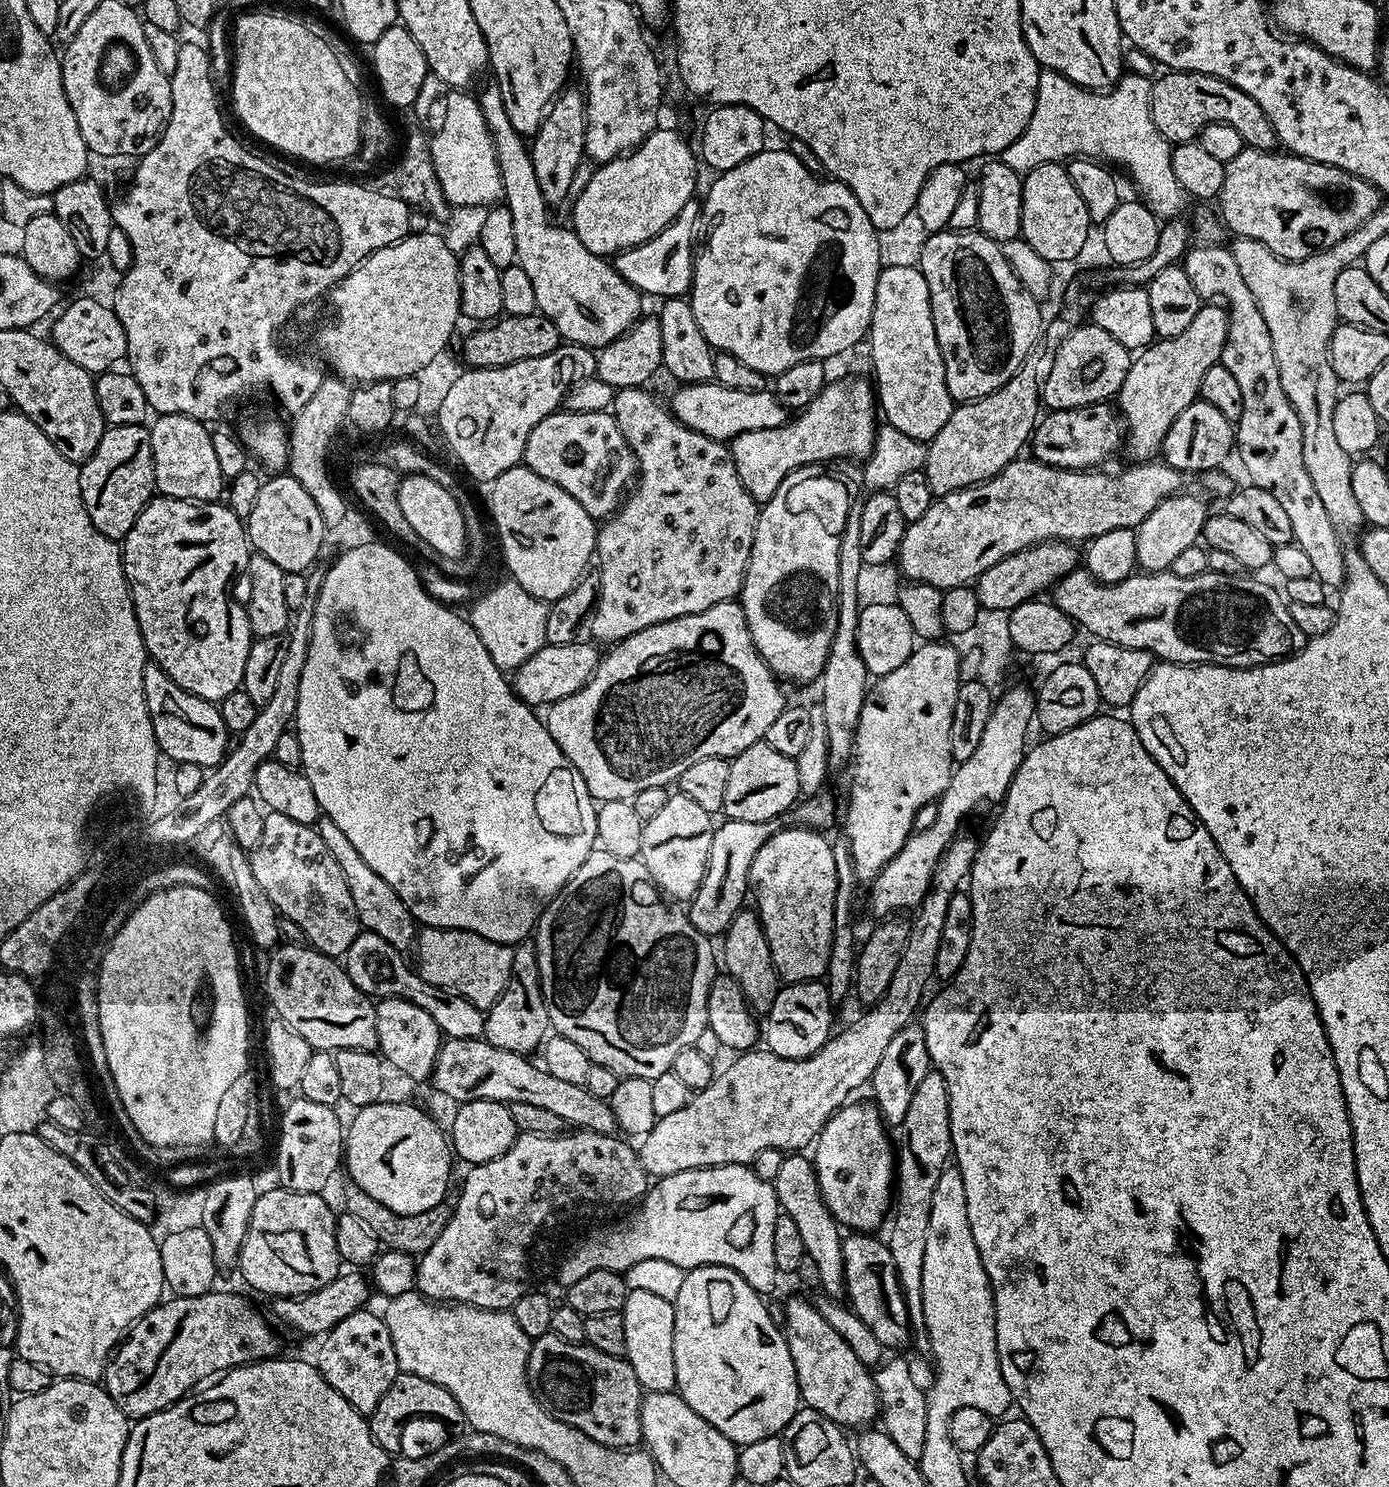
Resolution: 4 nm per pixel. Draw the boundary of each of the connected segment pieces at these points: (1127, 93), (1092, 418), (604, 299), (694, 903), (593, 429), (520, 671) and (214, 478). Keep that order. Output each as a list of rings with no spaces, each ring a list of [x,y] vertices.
[[[1041,71],[1034,114],[1030,114],[1030,122],[1022,134],[1002,153],[1003,159],[1008,162],[1064,162],[1074,156],[1087,156],[1113,165],[1121,164],[1132,175],[1141,192],[1142,203],[1156,217],[1179,217],[1190,200],[1182,186],[1178,186],[1178,178],[1174,178],[1173,145],[1162,138],[1158,126],[1154,126],[1150,114],[1151,97],[1149,77],[1124,74],[1111,88],[1093,90],[1079,88],[1057,72]]]
[[[1111,403],[1087,404],[1077,408],[1053,408],[1045,411],[1036,421],[1030,441],[1030,456],[1046,466],[1092,470],[1103,465],[1100,463],[1110,459],[1116,451],[1121,451],[1125,435],[1123,419]]]
[[[492,78],[489,84],[483,84],[479,85],[478,99],[482,118],[492,135],[494,154],[504,183],[502,200],[510,210],[510,218],[514,218],[516,264],[526,272],[534,286],[539,315],[550,318],[567,343],[602,349],[640,320],[641,293],[630,286],[622,274],[618,274],[615,263],[598,254],[590,254],[571,227],[564,225],[563,228],[548,217],[550,205],[538,187],[529,145],[522,133],[514,130],[510,123],[500,83]]]
[[[777,818],[766,822],[738,822],[725,819],[724,825],[717,827],[712,834],[710,858],[706,866],[706,874],[692,895],[686,908],[686,915],[690,923],[709,938],[723,937],[728,931],[730,922],[745,907],[744,896],[749,895],[750,862],[754,862],[754,854],[766,846],[766,842],[786,827],[783,819]]]
[[[557,410],[542,418],[534,430],[530,430],[530,438],[526,438],[526,450],[522,461],[523,467],[534,470],[542,478],[554,482],[554,486],[562,486],[586,514],[593,518],[607,518],[620,507],[634,477],[637,475],[636,456],[630,450],[626,438],[622,438],[622,430],[618,430],[618,422],[611,411],[607,412],[570,412]]]
[[[545,643],[544,648],[538,650],[538,654],[530,654],[530,658],[526,658],[526,662],[522,662],[522,666],[516,668],[510,680],[512,687],[516,689],[517,696],[533,706],[539,706],[539,704],[551,706],[557,704],[562,698],[570,698],[570,694],[582,690],[582,686],[590,682],[594,670],[599,666],[602,652],[595,643],[580,643]]]
[[[157,415],[155,419],[150,424],[150,442],[156,492],[179,500],[219,501],[225,495],[226,481],[220,469],[218,454],[214,454],[212,432],[204,429],[207,427],[201,421],[189,416]]]

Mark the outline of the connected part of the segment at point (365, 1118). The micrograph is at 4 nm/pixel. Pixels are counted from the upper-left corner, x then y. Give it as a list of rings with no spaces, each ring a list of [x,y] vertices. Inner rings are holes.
[[[384,1103],[359,1109],[352,1125],[347,1125],[342,1153],[347,1175],[370,1198],[382,1202],[382,1206],[390,1206],[400,1216],[422,1214],[449,1195],[448,1179],[454,1161],[449,1137],[423,1107]]]

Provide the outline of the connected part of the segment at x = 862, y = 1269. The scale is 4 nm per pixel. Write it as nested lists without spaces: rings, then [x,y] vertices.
[[[853,1231],[844,1236],[842,1242],[844,1263],[844,1290],[847,1303],[853,1312],[866,1322],[866,1327],[882,1342],[886,1350],[904,1350],[913,1339],[914,1333],[908,1323],[908,1307],[902,1294],[898,1270],[887,1243],[876,1234]]]

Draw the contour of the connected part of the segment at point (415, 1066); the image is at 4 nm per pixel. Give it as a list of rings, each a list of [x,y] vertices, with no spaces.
[[[381,999],[376,1004],[376,1021],[380,1043],[379,1055],[391,1067],[393,1064],[402,1075],[409,1076],[412,1080],[427,1081],[436,1065],[442,1043],[442,1033],[434,1018],[430,1018],[430,1014],[422,1010],[422,1006],[414,1006],[414,1002],[409,1000]]]

